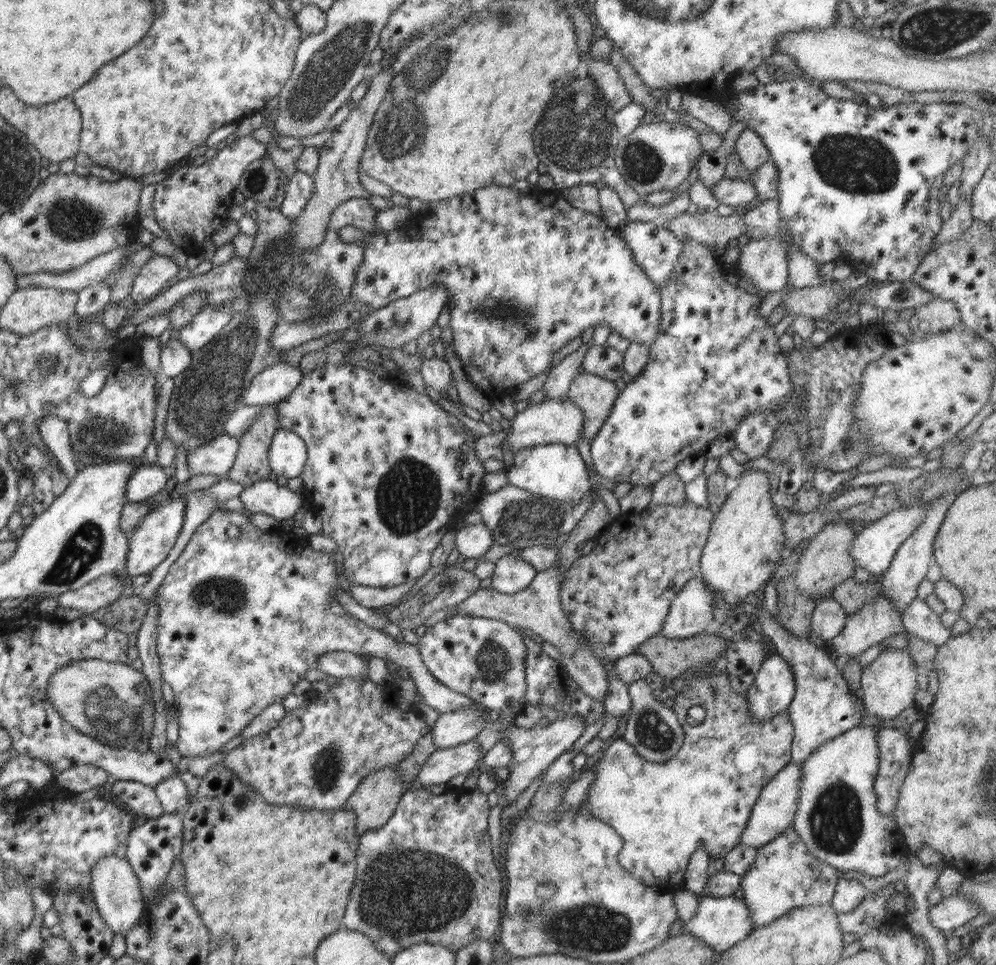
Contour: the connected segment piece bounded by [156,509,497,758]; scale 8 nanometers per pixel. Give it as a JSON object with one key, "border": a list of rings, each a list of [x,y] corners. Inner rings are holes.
{"border":[[[218,509],[212,512],[208,520],[200,527],[196,528],[186,548],[184,548],[180,556],[176,559],[176,562],[169,568],[165,579],[162,581],[156,593],[158,605],[156,653],[160,660],[162,678],[164,678],[166,684],[171,686],[174,692],[174,700],[176,701],[174,708],[179,712],[179,735],[175,745],[181,752],[182,758],[207,758],[214,754],[214,752],[219,752],[222,745],[232,740],[235,736],[239,736],[241,732],[249,726],[255,716],[258,716],[263,710],[266,710],[270,706],[276,704],[280,705],[282,700],[288,696],[288,694],[292,693],[292,689],[299,679],[305,678],[306,672],[316,667],[318,659],[320,659],[322,655],[326,655],[326,653],[330,652],[352,652],[364,658],[372,656],[372,658],[375,659],[393,662],[400,668],[406,668],[406,670],[410,672],[410,682],[413,682],[416,688],[422,693],[423,701],[428,704],[428,706],[435,708],[439,713],[474,705],[483,712],[487,724],[497,721],[497,712],[492,712],[482,707],[478,702],[475,702],[475,700],[450,690],[450,688],[444,686],[439,680],[436,680],[425,667],[422,661],[422,655],[420,655],[420,650],[416,645],[406,643],[404,640],[403,642],[396,642],[384,631],[378,631],[370,625],[364,624],[352,615],[336,616],[332,614],[329,609],[329,602],[336,597],[338,586],[336,580],[336,563],[334,562],[333,553],[314,551],[312,547],[310,547],[308,538],[300,537],[289,528],[279,527],[269,531],[263,531],[254,527],[254,524],[252,524],[252,521],[250,521],[248,517],[238,512],[231,512],[227,509]],[[230,525],[240,527],[240,535],[238,538],[228,537],[226,528]]]}

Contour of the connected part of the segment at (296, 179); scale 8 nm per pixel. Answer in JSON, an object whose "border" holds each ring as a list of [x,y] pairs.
{"border":[[[301,171],[289,178],[285,185],[285,198],[279,210],[286,218],[293,221],[307,205],[315,190],[313,180],[312,176]]]}

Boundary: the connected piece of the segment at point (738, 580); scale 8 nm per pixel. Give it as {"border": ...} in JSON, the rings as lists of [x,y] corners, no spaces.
{"border":[[[748,469],[738,477],[738,486],[713,518],[700,557],[700,576],[713,590],[735,594],[741,601],[752,600],[771,580],[785,546],[782,522],[771,499],[768,474]]]}

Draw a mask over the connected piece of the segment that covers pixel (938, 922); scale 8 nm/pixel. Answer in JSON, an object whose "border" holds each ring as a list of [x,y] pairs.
{"border":[[[950,896],[929,907],[928,920],[936,930],[948,934],[976,918],[980,912],[979,904],[972,899]]]}

